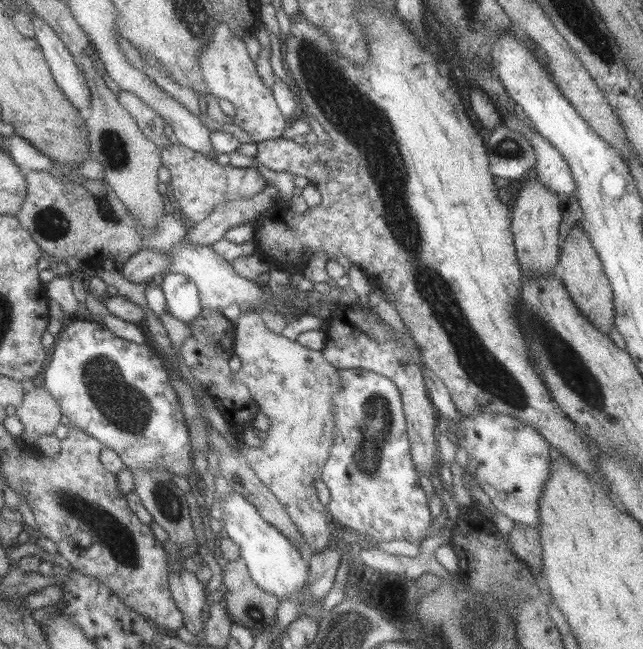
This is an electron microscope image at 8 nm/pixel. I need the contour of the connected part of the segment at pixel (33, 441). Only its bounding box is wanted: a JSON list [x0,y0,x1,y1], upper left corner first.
[15,387,63,448]

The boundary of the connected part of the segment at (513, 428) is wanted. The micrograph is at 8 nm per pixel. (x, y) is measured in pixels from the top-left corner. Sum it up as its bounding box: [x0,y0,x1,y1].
[456,413,552,526]

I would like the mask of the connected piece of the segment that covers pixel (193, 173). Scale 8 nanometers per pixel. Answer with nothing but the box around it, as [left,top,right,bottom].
[160,141,268,223]

